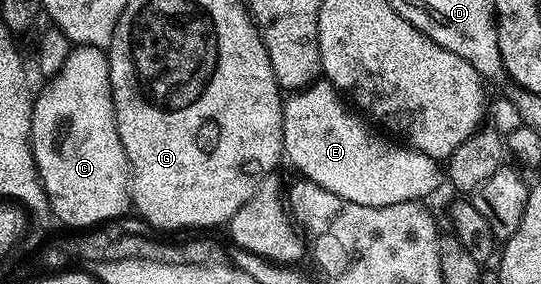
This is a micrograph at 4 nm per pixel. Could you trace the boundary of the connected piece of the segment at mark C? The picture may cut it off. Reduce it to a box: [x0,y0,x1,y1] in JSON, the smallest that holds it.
[31,47,131,229]

